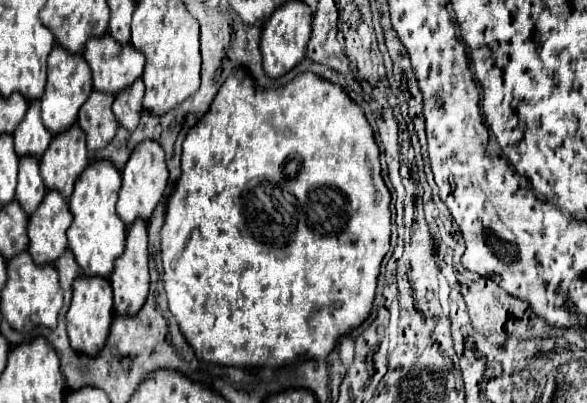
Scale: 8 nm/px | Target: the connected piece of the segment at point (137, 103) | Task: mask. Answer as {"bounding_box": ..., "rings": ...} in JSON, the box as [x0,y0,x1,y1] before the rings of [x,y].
{"bounding_box":[113,78,145,132],"rings":[[[137,78],[129,88],[121,90],[117,96],[115,96],[115,102],[113,102],[113,114],[119,122],[119,126],[127,128],[129,132],[133,132],[139,124],[139,116],[141,116],[141,98],[143,98],[143,92],[145,92],[145,86],[143,86],[143,80]]]}

